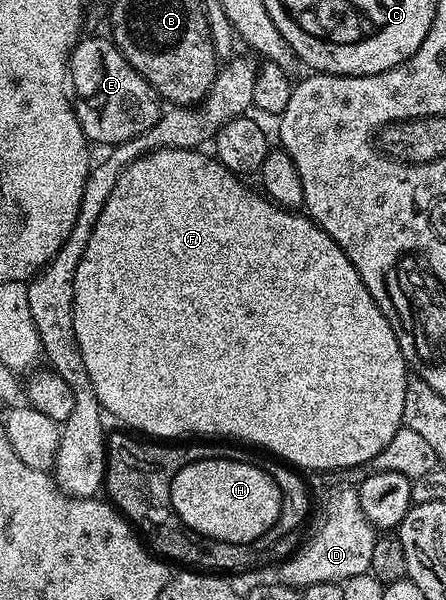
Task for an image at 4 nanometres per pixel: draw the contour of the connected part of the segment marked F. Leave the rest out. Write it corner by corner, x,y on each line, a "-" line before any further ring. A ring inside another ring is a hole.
161,148
158,152
148,152
141,156
131,166
119,174
119,182
115,182
115,190
111,190
111,198
107,198
107,206
99,214
95,222
95,230
91,230
91,238
87,242
87,250
83,250
83,258
79,258
79,270
75,270
75,298
73,299
73,317
75,318
75,338
79,342
79,350
83,354
83,366
87,366
87,374
91,378
93,394
100,402
102,409
113,416
118,416
125,424
130,424
130,429
144,434
149,438
167,438
163,436
177,436
173,438
185,438
181,436
230,436
233,440
246,440
249,444
258,444
266,448
269,454
280,458
284,463
298,469
314,468
317,472
329,472
332,468
353,468
356,464
367,465
373,462
377,455
384,449
395,432
402,428
405,415
403,414
403,402
407,398
407,386
411,379
407,371
407,365
403,354
399,350
399,342
395,338
395,330
387,322
383,310
371,298
363,278
351,266
347,254
337,245
332,238
321,229
308,215
297,210
281,208
272,200
266,198
260,191
252,192
246,181
236,172
221,165
221,161
212,155
204,156
204,151
192,148

